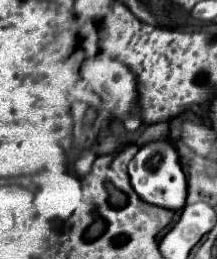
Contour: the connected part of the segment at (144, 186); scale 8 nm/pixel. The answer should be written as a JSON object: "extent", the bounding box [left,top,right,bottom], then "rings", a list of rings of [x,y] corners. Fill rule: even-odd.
{"extent":[129,141,187,211],"rings":[[[155,141],[155,143],[147,143],[145,147],[141,147],[139,153],[135,155],[135,159],[129,163],[129,177],[131,177],[131,185],[133,185],[135,193],[145,203],[165,207],[171,211],[179,211],[185,205],[187,181],[181,171],[181,165],[179,165],[179,155],[171,143]]]}

